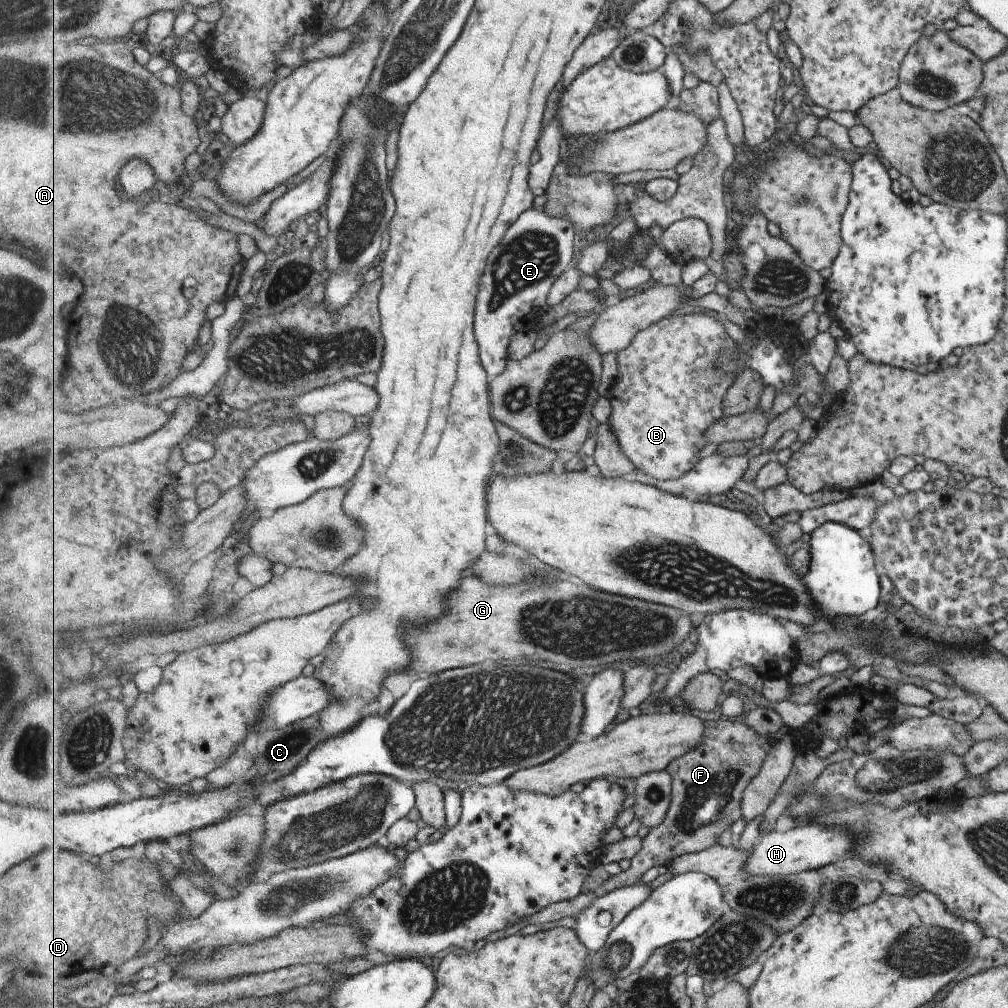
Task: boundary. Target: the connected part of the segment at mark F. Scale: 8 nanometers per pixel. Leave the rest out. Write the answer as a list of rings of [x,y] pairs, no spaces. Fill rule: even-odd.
[[[720,718],[718,721],[706,722],[706,740],[697,748],[689,751],[686,755],[675,759],[670,764],[668,771],[672,774],[672,805],[667,818],[658,827],[652,827],[641,838],[643,848],[630,858],[630,866],[627,870],[621,870],[619,874],[611,875],[595,894],[605,894],[611,891],[628,887],[638,883],[645,872],[649,872],[653,866],[668,866],[674,859],[687,853],[699,853],[717,844],[719,835],[727,826],[731,826],[741,816],[741,800],[745,789],[751,784],[762,769],[766,758],[769,756],[771,740],[765,735],[760,735],[743,720],[731,720]]]

